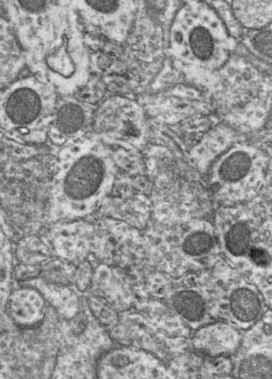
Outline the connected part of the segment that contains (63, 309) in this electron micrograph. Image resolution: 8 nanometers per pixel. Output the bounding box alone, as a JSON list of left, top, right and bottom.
[16,275,85,320]

